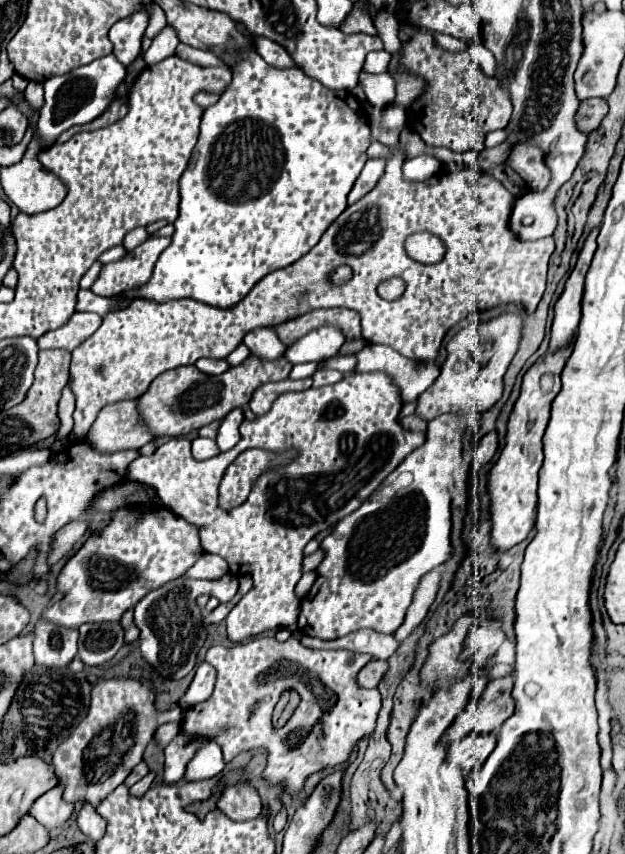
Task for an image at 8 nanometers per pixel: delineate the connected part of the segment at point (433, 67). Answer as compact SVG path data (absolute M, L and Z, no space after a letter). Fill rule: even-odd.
M415 33L403 47L403 57L393 57L389 71L403 65L407 71L421 75L427 81L427 91L409 109L409 125L431 147L449 147L455 153L485 149L485 135L495 129L505 129L513 105L509 91L505 91L495 77L487 77L477 63L473 63L467 49L459 53L445 51L435 43L431 33Z

